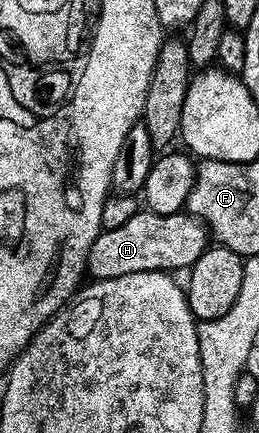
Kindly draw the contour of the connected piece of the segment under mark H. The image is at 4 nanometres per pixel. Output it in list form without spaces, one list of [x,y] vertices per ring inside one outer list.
[[[138,209],[135,217],[115,229],[104,229],[96,237],[87,253],[85,269],[90,280],[127,277],[127,273],[177,270],[192,267],[210,246],[211,236],[204,223],[188,213],[164,215],[148,209]]]

